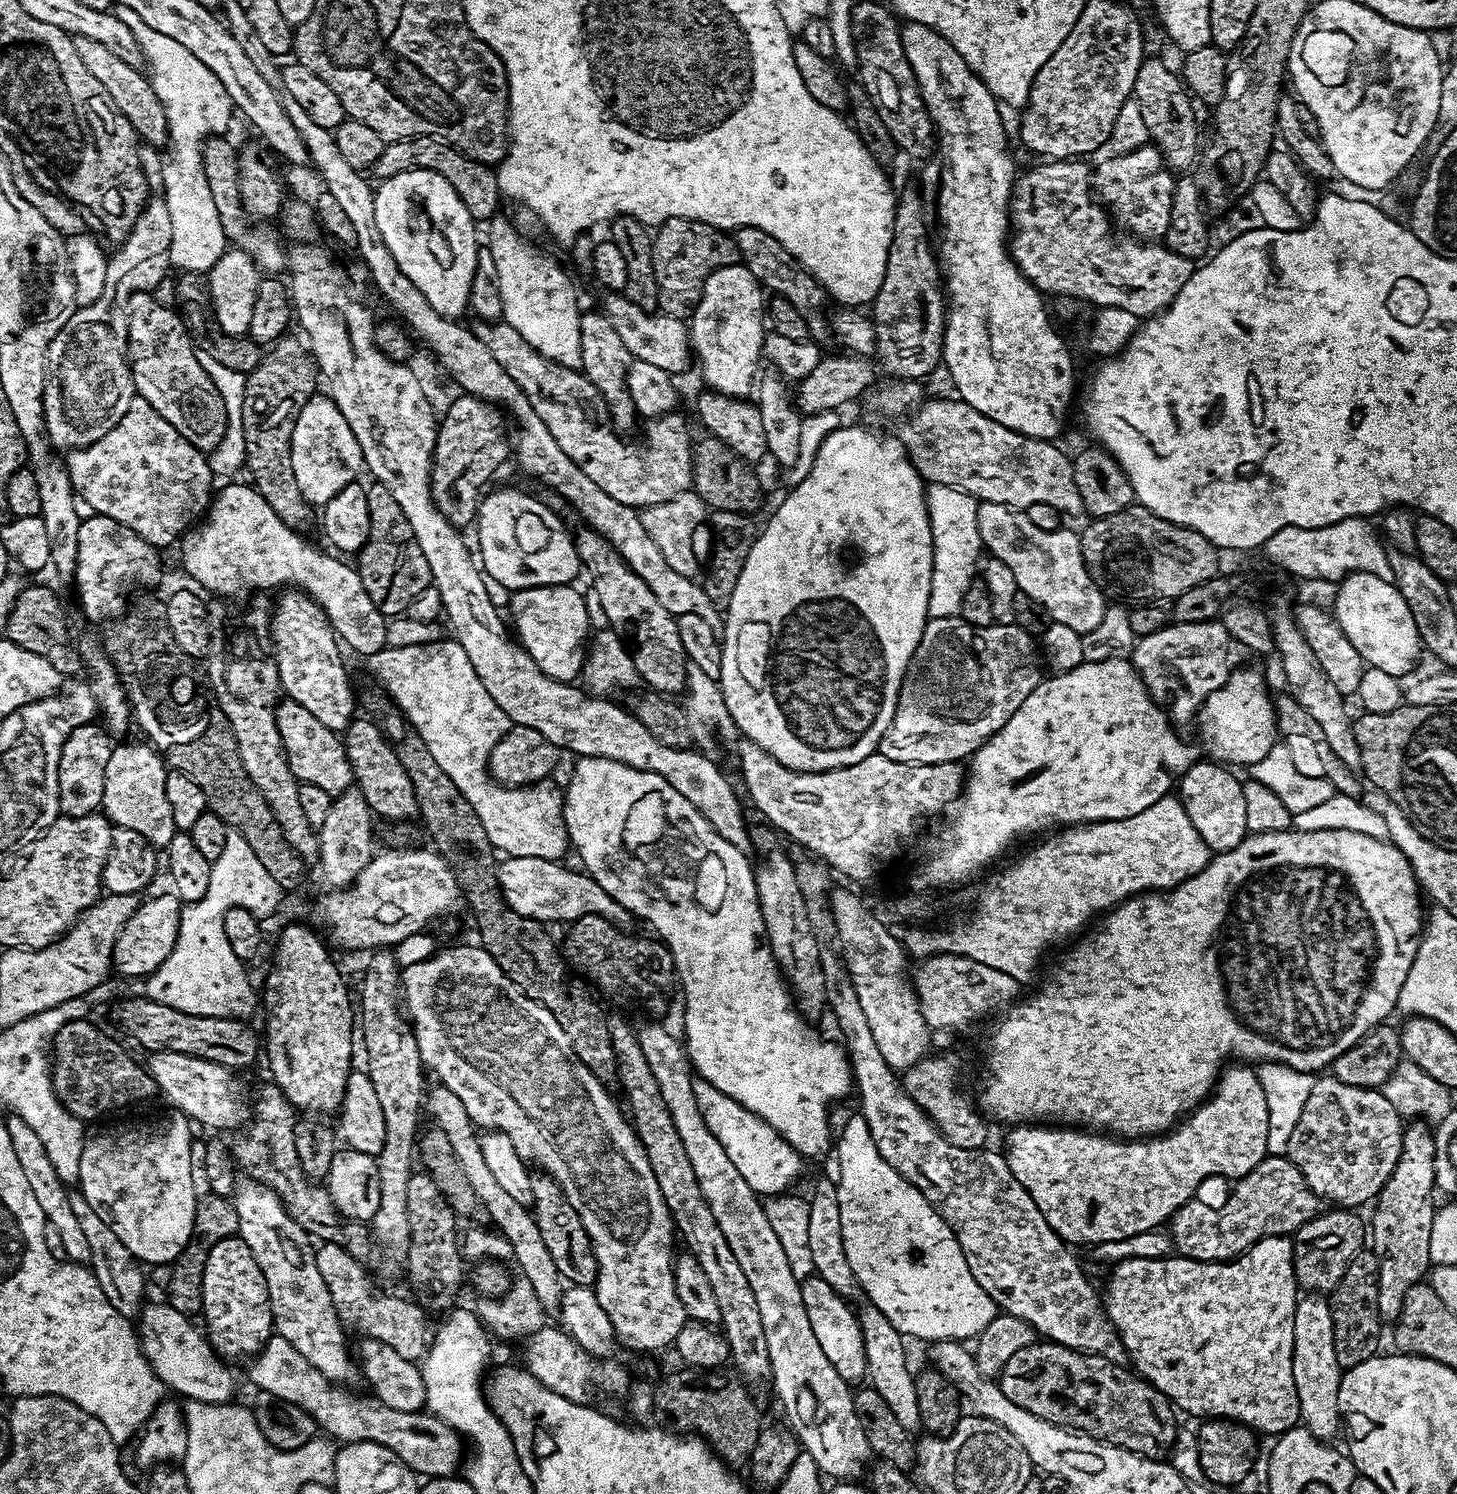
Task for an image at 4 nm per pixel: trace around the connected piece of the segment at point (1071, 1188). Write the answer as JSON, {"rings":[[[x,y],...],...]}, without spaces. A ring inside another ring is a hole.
{"rings":[[[1225,1067],[1221,1071],[1214,1091],[1199,1108],[1192,1109],[1176,1127],[1151,1138],[1117,1138],[1096,1130],[1081,1130],[1076,1126],[1033,1126],[1021,1122],[1009,1127],[1004,1140],[1002,1159],[1010,1174],[1034,1198],[1034,1206],[1042,1210],[1042,1218],[1069,1246],[1118,1243],[1136,1234],[1157,1231],[1167,1225],[1186,1201],[1193,1199],[1203,1180],[1211,1176],[1239,1178],[1250,1174],[1258,1162],[1268,1155],[1268,1111],[1262,1082],[1251,1067]]]}

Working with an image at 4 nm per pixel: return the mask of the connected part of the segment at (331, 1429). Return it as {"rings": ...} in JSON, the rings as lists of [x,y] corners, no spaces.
{"rings":[[[275,1334],[266,1341],[261,1352],[251,1357],[249,1364],[252,1365],[248,1368],[248,1376],[256,1390],[306,1410],[306,1414],[314,1418],[317,1429],[333,1441],[344,1444],[374,1442],[386,1446],[420,1478],[457,1475],[456,1467],[462,1464],[462,1437],[445,1420],[439,1420],[431,1412],[390,1410],[390,1406],[381,1400],[367,1395],[355,1396],[347,1387],[333,1384],[315,1366],[310,1366],[310,1362],[306,1362],[306,1358],[286,1342],[286,1338]]]}

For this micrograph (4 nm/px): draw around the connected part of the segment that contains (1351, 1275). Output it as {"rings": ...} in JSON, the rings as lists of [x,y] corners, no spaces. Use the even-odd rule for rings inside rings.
{"rings":[[[1364,1248],[1351,1260],[1346,1274],[1330,1294],[1331,1320],[1334,1322],[1334,1348],[1343,1371],[1348,1371],[1377,1355],[1382,1321],[1378,1310],[1378,1266],[1380,1260]]]}

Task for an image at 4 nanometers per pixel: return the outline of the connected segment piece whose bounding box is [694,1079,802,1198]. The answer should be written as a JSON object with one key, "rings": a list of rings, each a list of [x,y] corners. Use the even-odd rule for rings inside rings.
{"rings":[[[697,1079],[695,1081],[694,1098],[698,1098],[698,1110],[702,1110],[706,1126],[710,1126],[710,1134],[714,1134],[714,1138],[718,1138],[718,1142],[722,1142],[722,1150],[726,1150],[730,1162],[734,1162],[738,1174],[742,1174],[742,1178],[746,1178],[746,1186],[750,1186],[750,1190],[754,1190],[761,1198],[771,1198],[787,1193],[791,1189],[788,1187],[800,1176],[802,1157],[794,1150],[794,1146],[790,1146],[790,1142],[786,1142],[786,1138],[782,1138],[778,1134],[778,1130],[774,1130],[774,1126],[770,1126],[765,1120],[758,1118],[758,1114],[746,1110],[746,1106],[734,1102],[734,1098],[722,1094],[722,1090],[710,1086],[710,1082],[705,1080]]]}

